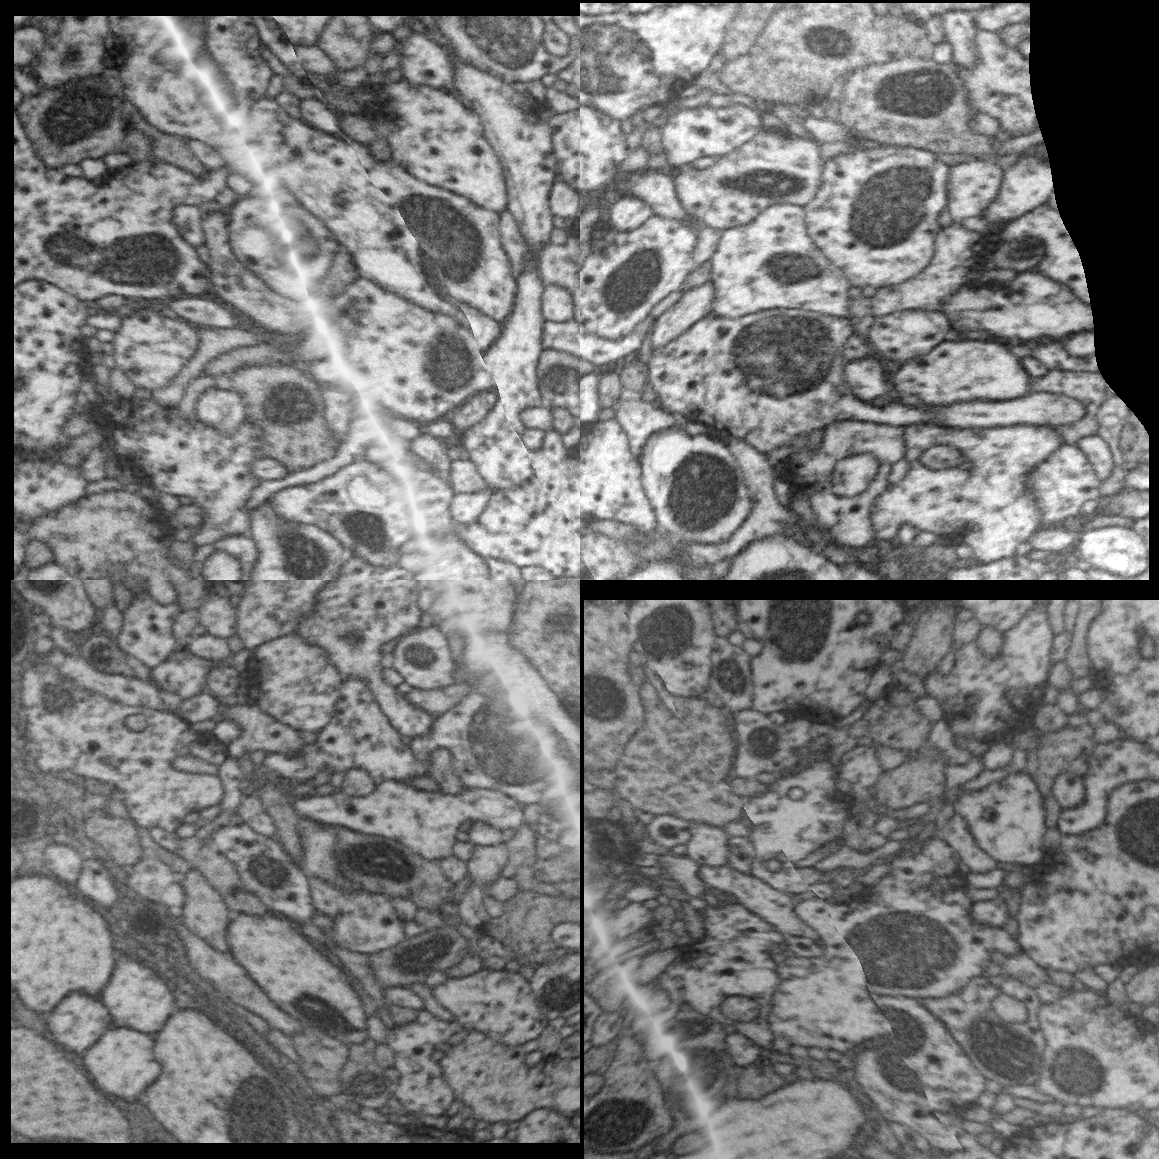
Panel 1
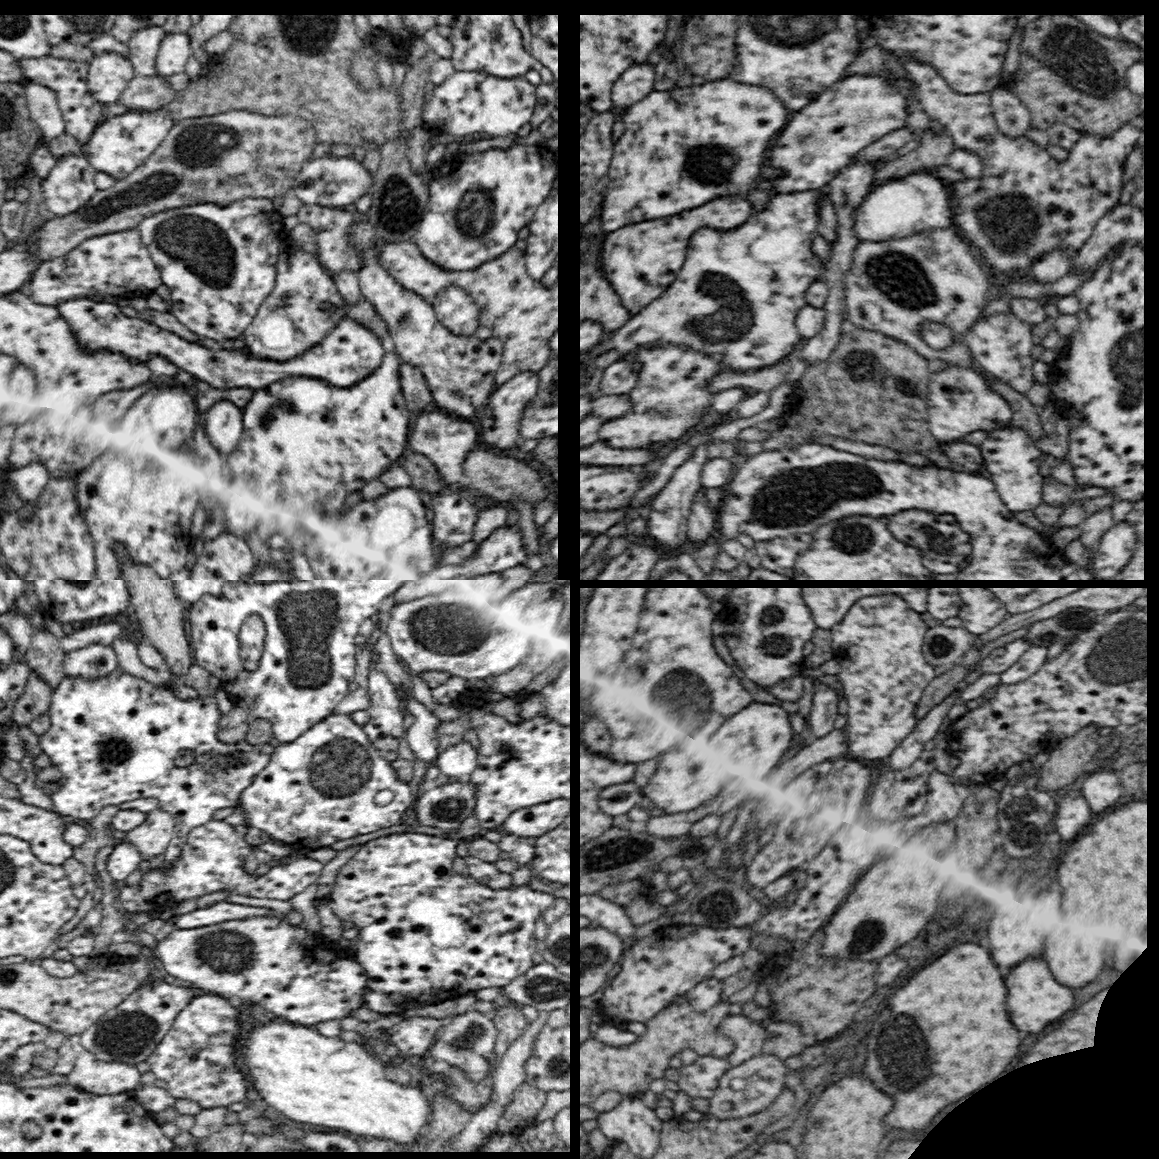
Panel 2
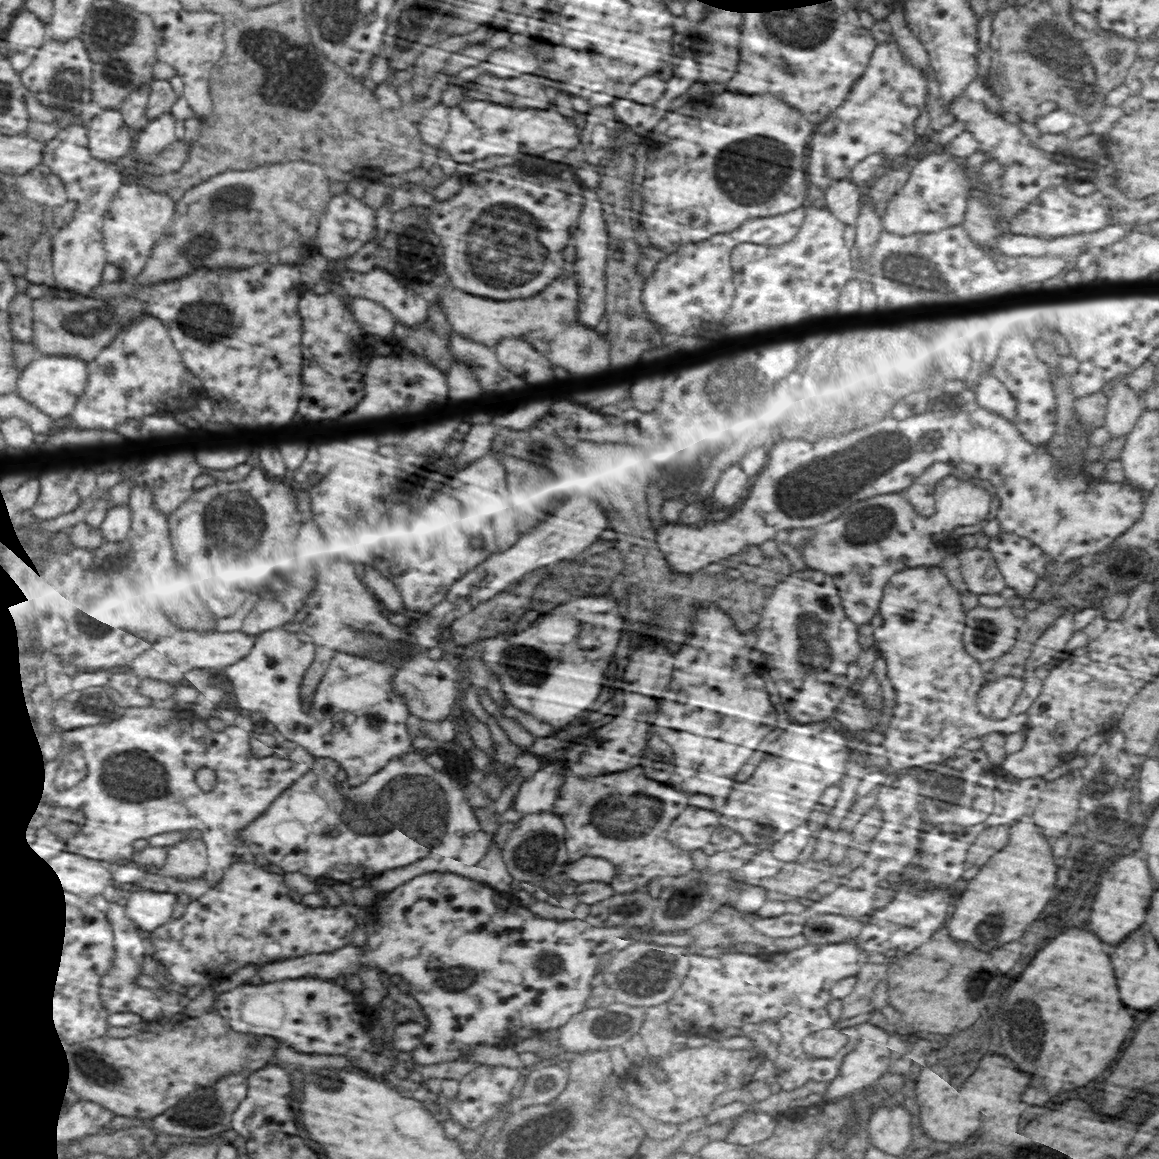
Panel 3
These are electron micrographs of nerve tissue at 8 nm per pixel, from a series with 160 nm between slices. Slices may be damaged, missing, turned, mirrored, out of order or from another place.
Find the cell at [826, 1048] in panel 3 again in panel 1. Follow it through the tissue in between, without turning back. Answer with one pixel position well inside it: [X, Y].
[627, 1111]

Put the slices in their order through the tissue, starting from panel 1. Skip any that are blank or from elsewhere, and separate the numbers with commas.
1, 2, 3

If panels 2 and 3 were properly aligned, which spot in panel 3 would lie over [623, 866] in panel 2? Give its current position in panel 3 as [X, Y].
[717, 893]

